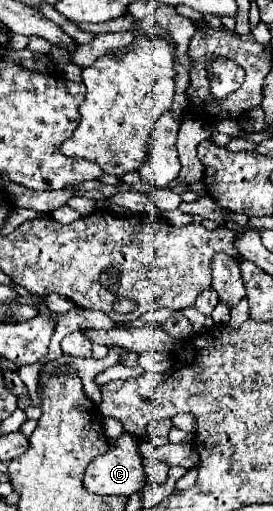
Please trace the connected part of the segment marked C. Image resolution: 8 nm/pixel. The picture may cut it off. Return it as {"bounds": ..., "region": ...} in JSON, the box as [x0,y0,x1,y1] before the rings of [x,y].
{"bounds":[84,433,142,495],"region":[[[122,433],[104,455],[98,455],[84,473],[84,485],[96,495],[132,495],[142,489],[142,457],[138,453],[138,439],[130,433]]]}

